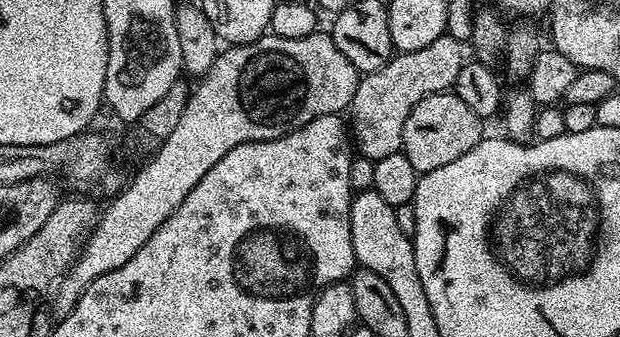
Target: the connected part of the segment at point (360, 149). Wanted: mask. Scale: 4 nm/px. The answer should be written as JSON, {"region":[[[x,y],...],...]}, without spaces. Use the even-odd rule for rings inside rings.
{"region":[[[442,36],[430,47],[413,53],[396,53],[392,60],[373,73],[365,73],[356,82],[350,106],[350,137],[359,156],[376,162],[402,149],[402,131],[410,111],[423,97],[451,90],[458,79],[458,71],[466,64],[461,42]]]}

